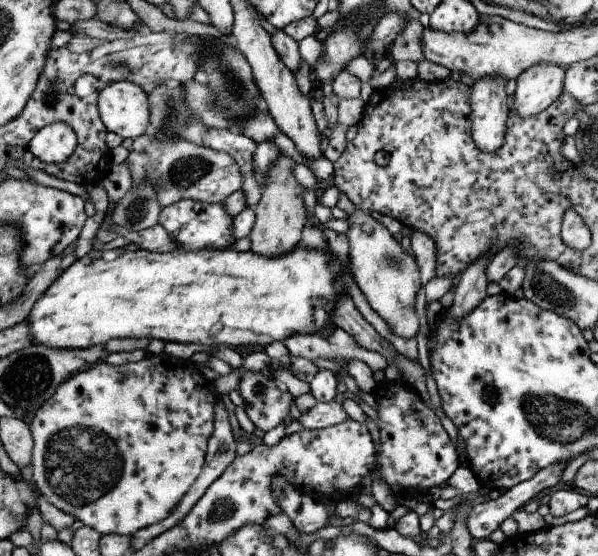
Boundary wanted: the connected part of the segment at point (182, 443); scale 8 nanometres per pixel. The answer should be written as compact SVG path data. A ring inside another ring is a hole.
M163 351L161 354L147 354L138 362L129 362L120 366L113 366L103 360L97 367L76 371L60 383L55 393L30 417L28 423L34 439L32 481L41 495L62 512L74 515L78 525L89 526L103 536L117 534L130 537L136 531L169 517L199 477L203 464L206 462L208 441L214 430L216 418L214 407L215 402L219 400L219 395L215 390L214 382L205 378L197 365L190 359L175 358Z

